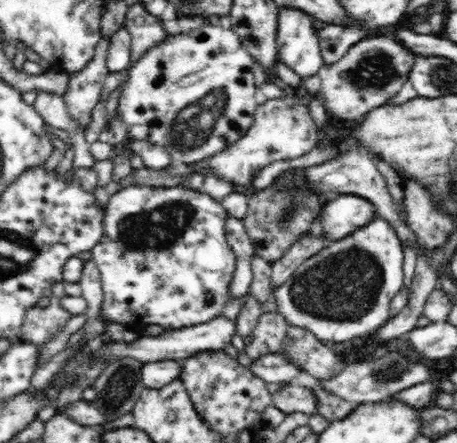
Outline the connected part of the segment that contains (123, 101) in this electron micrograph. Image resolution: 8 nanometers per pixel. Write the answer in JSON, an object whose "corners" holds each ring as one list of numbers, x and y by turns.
{"corners":[[215,22,213,24,204,24,201,27,194,28,189,32,182,32,182,34,174,34,166,36,158,46,150,48,136,64,129,64,126,68,128,76,122,82,122,91,118,99,118,108,116,117,122,119,122,123,127,131,127,142,134,140,148,140,150,143,160,145,170,154,172,163,192,164,198,161,207,159,208,157,218,154,221,150,228,148,233,142,236,142,246,135,246,132,254,122,253,114,256,107,260,104,259,93,256,90,257,86,254,83,254,75,252,75,252,64,254,59,249,52,242,46,240,37,229,28,225,23]]}

